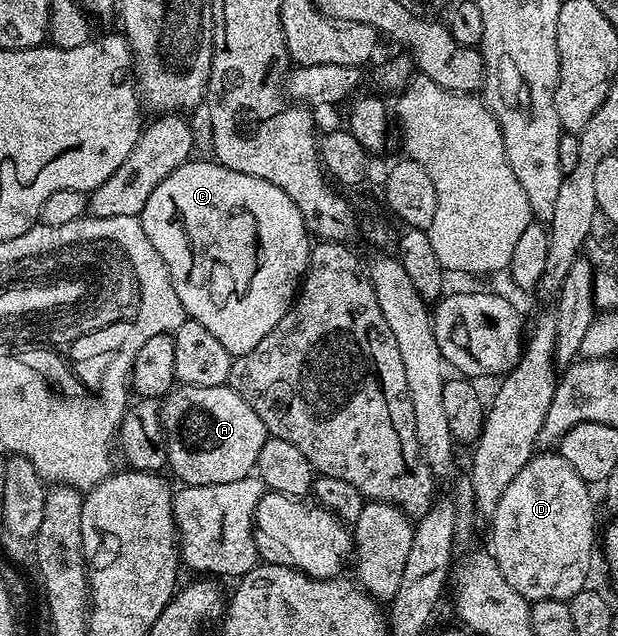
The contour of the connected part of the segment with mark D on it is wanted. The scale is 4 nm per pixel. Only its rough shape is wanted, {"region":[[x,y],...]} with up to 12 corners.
{"region":[[535,453],[493,515],[504,581],[531,603],[587,590],[594,499]]}

